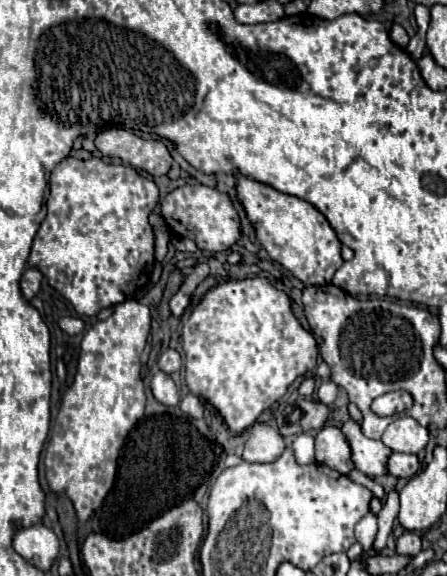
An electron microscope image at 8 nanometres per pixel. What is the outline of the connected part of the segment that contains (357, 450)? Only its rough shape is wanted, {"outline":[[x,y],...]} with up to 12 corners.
{"outline":[[354,420],[342,424],[354,466],[366,476],[386,474],[390,448],[362,434]]}

